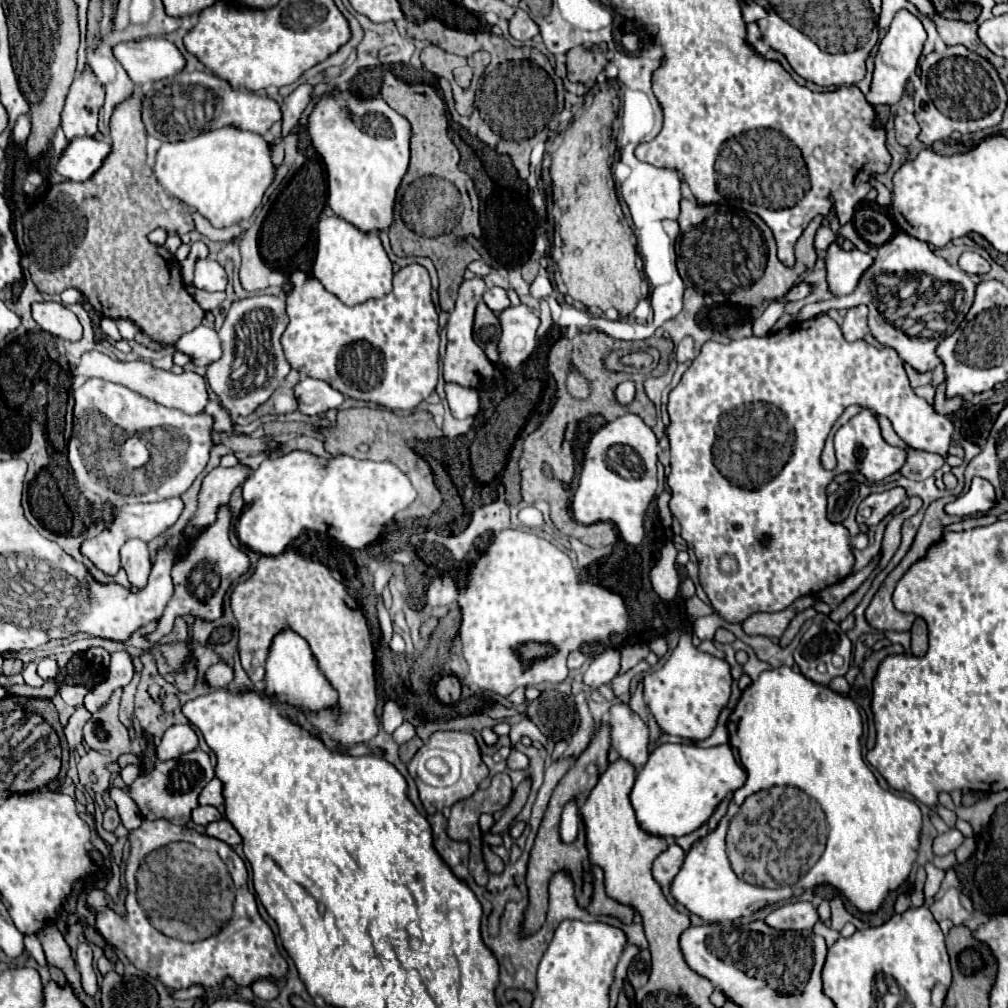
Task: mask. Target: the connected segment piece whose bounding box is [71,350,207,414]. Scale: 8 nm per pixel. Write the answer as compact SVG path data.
M89 350L85 352L79 362L71 368L71 374L73 376L85 376L85 378L103 378L103 380L111 380L111 382L117 382L117 384L123 384L163 406L169 406L169 408L179 408L187 414L199 414L203 412L205 404L207 404L207 384L205 380L197 374L197 372L183 372L183 374L173 374L173 372L167 372L167 370L161 370L161 368L155 368L153 364L149 362L143 362L143 360L133 360L133 362L119 362L119 360L113 360L109 358L107 354L99 352L99 350Z

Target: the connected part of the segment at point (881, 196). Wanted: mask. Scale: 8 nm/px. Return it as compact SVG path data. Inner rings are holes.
M871 176L871 186L877 190L877 204L889 206L891 204L891 192L875 176Z

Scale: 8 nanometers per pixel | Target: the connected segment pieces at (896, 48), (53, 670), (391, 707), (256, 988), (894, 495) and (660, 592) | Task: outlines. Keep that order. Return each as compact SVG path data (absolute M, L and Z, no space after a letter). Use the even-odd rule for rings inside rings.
M899 10L885 34L885 38L879 44L879 52L875 56L875 72L873 72L873 82L871 82L871 92L867 94L867 102L871 106L877 104L895 104L901 100L905 84L917 68L917 60L921 56L923 44L927 40L927 32L921 24L921 20L911 14L909 10Z
M43 658L43 660L39 662L37 672L39 672L39 676L41 676L43 680L49 680L49 678L55 678L55 676L57 676L59 668L57 668L57 662L55 662L55 660L51 660L51 658Z
M389 700L387 704L383 706L383 712L381 715L381 724L384 730L387 730L389 734L403 722L403 714L401 714L401 708L398 704L395 704L393 700Z
M257 980L253 986L251 986L253 994L259 996L261 1000L273 1000L279 996L279 986L275 982L261 982Z
M891 488L891 490L887 490L887 492L881 492L881 494L871 494L871 496L867 496L863 502L861 502L861 508L859 508L859 512L857 512L857 522L859 524L865 524L865 526L877 526L893 508L897 508L901 502L905 502L907 500L907 494L905 494L905 490L903 488ZM867 506L873 506L875 510L873 510L873 514L865 520L863 516L861 516L861 510L863 508L867 508Z
M667 544L661 550L661 560L651 570L651 584L655 593L663 602L671 602L679 590L679 572L675 568L677 550L673 544Z

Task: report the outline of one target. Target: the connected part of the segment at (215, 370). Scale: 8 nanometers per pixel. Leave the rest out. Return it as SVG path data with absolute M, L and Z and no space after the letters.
M261 294L231 304L219 330L223 356L219 362L207 368L207 382L233 416L251 414L279 388L279 382L289 374L291 366L285 360L283 346L279 342L287 324L289 320L285 314L283 296Z

